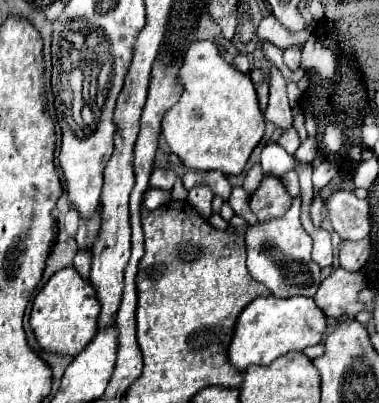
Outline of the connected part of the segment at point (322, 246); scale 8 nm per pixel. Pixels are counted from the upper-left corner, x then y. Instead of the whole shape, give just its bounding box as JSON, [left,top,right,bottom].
[302,218,334,268]

